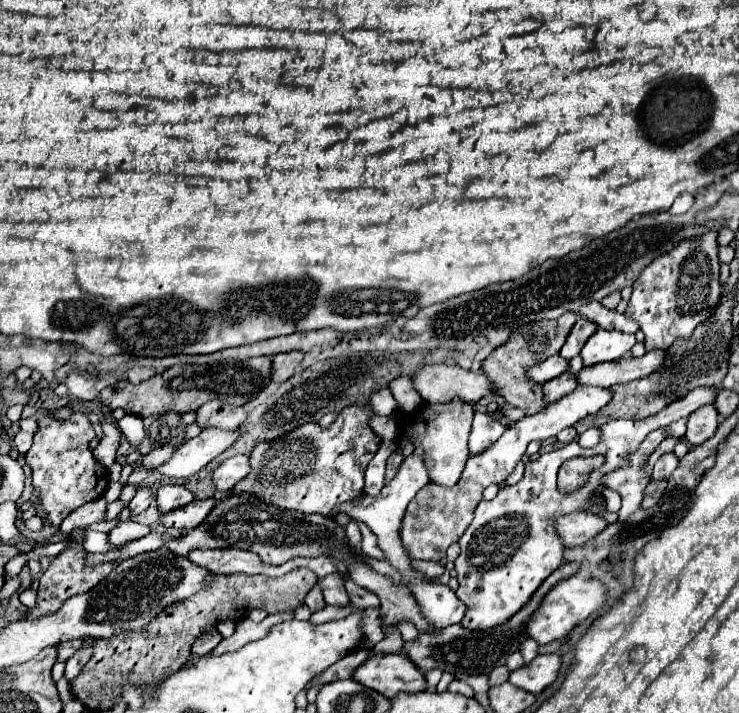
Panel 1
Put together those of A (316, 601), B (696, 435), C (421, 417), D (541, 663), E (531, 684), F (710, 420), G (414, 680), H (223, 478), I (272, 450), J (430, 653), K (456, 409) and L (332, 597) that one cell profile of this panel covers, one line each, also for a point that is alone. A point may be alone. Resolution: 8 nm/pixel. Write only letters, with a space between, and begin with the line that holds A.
A
B F
C K
D E
G
H
I
J
L

